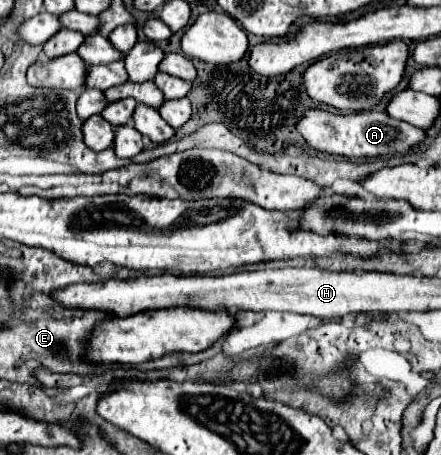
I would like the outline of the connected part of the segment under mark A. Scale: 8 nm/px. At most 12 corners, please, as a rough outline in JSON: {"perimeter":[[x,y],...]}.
{"perimeter":[[305,110],[309,148],[347,158],[407,154],[421,128],[385,112]]}

